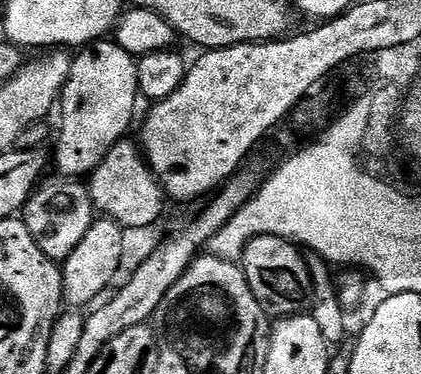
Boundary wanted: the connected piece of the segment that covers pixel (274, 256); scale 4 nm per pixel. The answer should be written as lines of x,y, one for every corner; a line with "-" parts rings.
272,234
257,236
243,249
243,257
241,259
243,275
247,278
247,283
253,292
253,296
257,296
257,300
268,315
290,316
304,313
311,296
311,277
307,275
307,264
304,255
302,253
299,255
299,253
301,253
301,250
296,243
285,238
278,238

